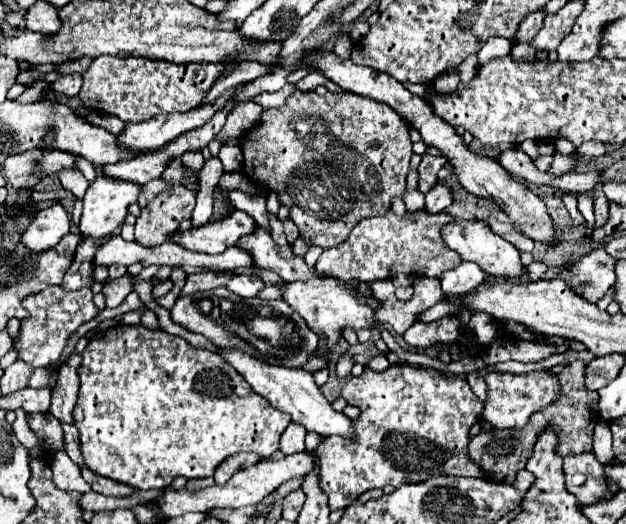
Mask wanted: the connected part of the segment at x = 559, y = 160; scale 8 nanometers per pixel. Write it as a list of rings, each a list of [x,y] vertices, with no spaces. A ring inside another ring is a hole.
[[[554,154],[554,162],[552,162],[552,170],[550,174],[554,176],[562,176],[562,174],[568,174],[576,168],[576,160],[574,156],[564,156],[564,154]]]

